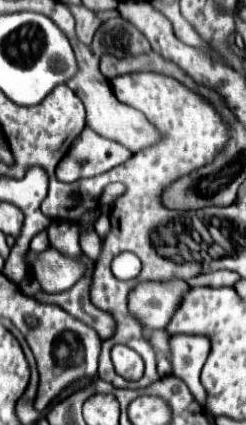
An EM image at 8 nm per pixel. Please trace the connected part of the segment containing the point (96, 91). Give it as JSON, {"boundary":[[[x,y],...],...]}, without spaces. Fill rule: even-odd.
{"boundary":[[[74,48],[74,50],[78,56],[80,72],[72,80],[68,80],[68,88],[72,88],[72,92],[82,100],[82,104],[86,108],[86,126],[90,130],[96,130],[96,134],[100,134],[104,138],[112,138],[114,142],[128,146],[128,150],[132,150],[132,154],[136,154],[148,146],[154,146],[160,140],[160,132],[136,108],[130,108],[130,106],[118,102],[110,90],[108,80],[98,72],[98,60],[102,54],[96,54],[92,48]]]}

